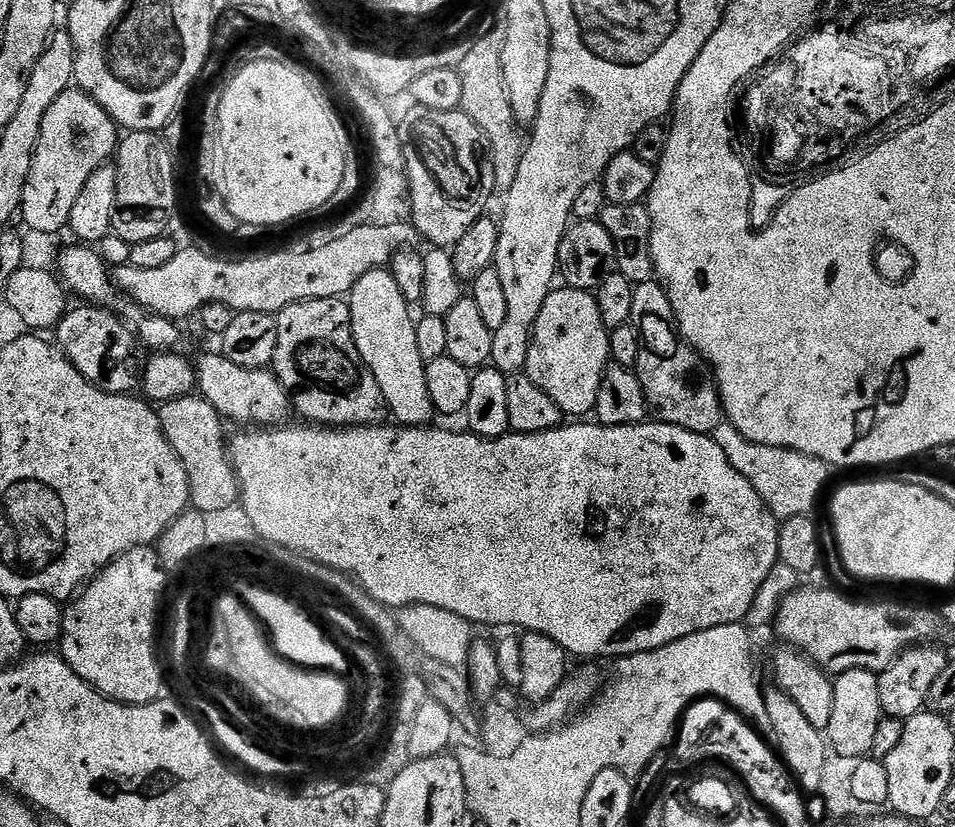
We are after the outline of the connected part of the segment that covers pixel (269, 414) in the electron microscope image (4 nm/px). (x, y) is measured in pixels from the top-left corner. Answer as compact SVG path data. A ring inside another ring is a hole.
M218 352L195 359L194 367L199 393L214 406L222 418L270 426L283 423L284 416L290 412L287 392L277 377L267 369L242 368Z

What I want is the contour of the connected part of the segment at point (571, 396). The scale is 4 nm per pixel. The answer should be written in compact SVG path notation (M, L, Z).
M557 287L542 302L542 314L538 314L536 324L532 327L532 341L523 371L542 390L542 394L550 394L550 399L558 402L565 417L584 418L595 413L598 402L598 390L602 386L602 374L610 362L608 350L608 333L610 329L604 325L600 313L600 301L591 291L583 288Z

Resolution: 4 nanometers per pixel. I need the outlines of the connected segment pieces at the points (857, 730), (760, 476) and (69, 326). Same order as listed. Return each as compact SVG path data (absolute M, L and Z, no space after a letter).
M855 668L839 673L833 683L833 713L830 726L826 730L826 740L831 751L845 756L848 762L867 757L874 746L874 734L878 732L879 722L884 716L882 698L878 698L877 673L865 668Z
M723 423L711 432L714 442L724 453L730 466L758 490L758 498L766 502L766 506L773 512L777 520L783 522L796 515L807 516L815 513L816 503L828 484L830 465L814 458L810 454L802 454L798 450L788 450L778 446L758 446L758 442L750 442L750 438L742 438L738 430L730 423Z
M73 307L65 312L54 329L54 340L60 351L80 371L82 378L102 391L119 396L135 393L141 387L146 365L146 352L140 343L140 337L107 307L80 307L84 308Z

